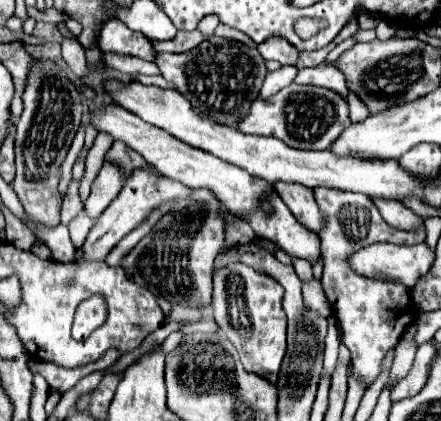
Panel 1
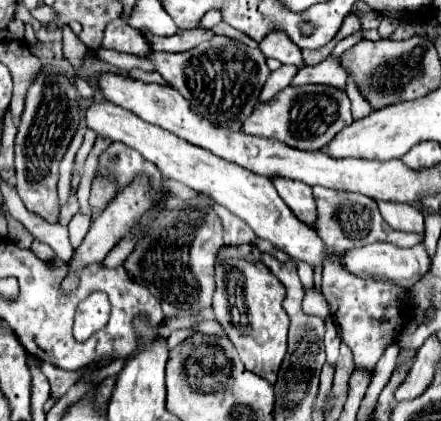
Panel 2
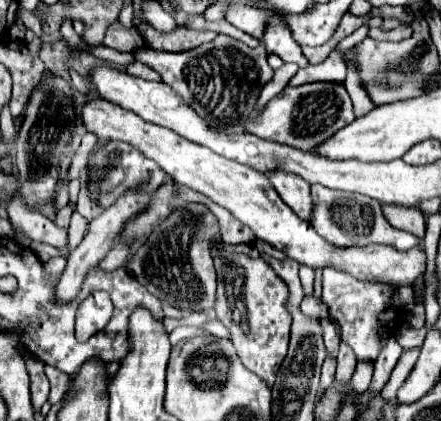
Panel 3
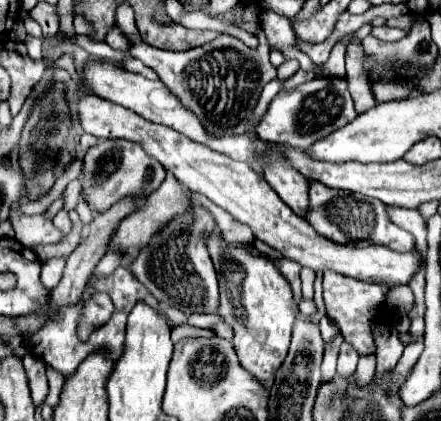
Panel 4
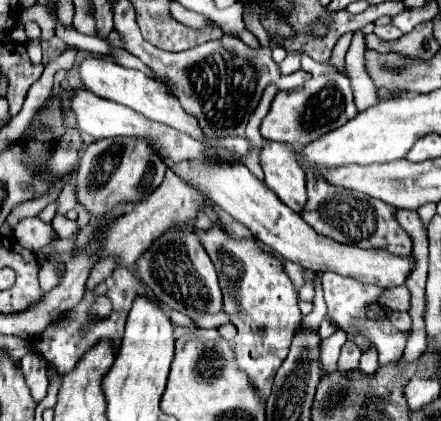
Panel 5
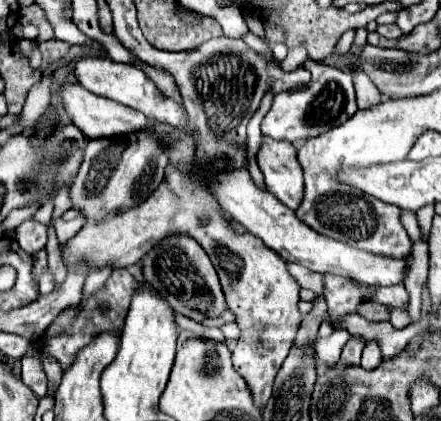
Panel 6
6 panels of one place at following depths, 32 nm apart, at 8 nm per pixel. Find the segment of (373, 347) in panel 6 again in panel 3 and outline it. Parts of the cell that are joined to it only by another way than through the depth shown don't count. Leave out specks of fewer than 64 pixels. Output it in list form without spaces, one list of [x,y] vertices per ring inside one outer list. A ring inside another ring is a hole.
[[[370,360],[358,362],[358,368],[351,378],[351,385],[356,394],[368,390],[368,386],[372,382],[372,374],[374,374],[374,364],[370,364]]]

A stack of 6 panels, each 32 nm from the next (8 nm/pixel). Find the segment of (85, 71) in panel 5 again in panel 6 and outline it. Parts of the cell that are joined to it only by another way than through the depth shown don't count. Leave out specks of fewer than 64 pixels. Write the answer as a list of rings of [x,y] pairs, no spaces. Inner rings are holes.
[[[86,56],[86,58],[80,58],[80,60],[74,60],[72,62],[72,68],[74,68],[74,76],[76,80],[90,92],[98,94],[98,96],[104,96],[104,98],[110,98],[110,100],[116,100],[120,104],[126,104],[134,110],[140,110],[144,112],[144,116],[152,118],[152,120],[158,120],[158,122],[168,122],[176,128],[182,128],[184,132],[190,130],[190,122],[188,118],[184,116],[182,108],[170,100],[170,98],[164,98],[156,86],[152,84],[152,80],[146,78],[146,74],[136,68],[136,66],[130,66],[130,64],[120,64],[120,62],[114,62],[110,58],[100,58],[100,56]]]

